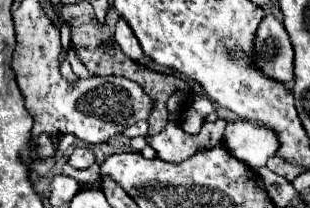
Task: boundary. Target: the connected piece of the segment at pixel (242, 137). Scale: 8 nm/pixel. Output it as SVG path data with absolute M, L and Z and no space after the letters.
M231 121L227 123L223 145L239 161L253 169L265 167L267 159L277 155L279 139L275 131L253 123L253 121Z

